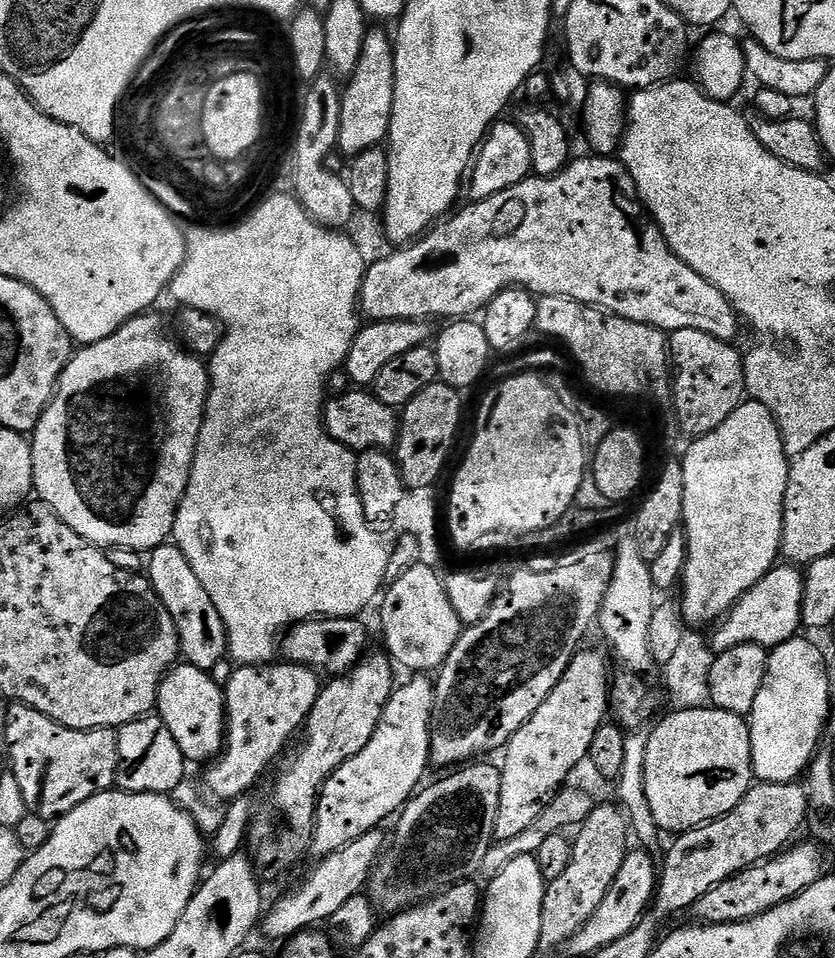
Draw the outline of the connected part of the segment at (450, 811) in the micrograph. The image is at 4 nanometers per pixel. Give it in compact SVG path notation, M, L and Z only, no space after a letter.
M472 762L467 766L457 767L449 776L441 778L437 784L421 787L416 795L404 805L399 813L398 819L395 821L396 833L390 836L390 843L387 845L383 856L376 862L376 867L372 869L372 879L366 885L367 895L370 897L377 913L383 914L385 917L396 915L397 912L404 911L405 908L414 908L417 904L424 903L425 900L431 900L433 896L438 896L442 892L447 892L454 884L462 884L473 879L472 875L479 870L484 864L484 859L488 856L488 847L494 844L496 840L496 819L498 818L498 806L500 805L500 795L502 794L502 773L499 767L494 763L480 764L484 762Z

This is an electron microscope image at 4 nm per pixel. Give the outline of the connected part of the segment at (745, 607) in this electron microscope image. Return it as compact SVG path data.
M787 562L771 568L734 607L715 625L716 633L710 636L713 653L725 652L742 644L760 644L766 649L777 648L782 642L793 639L801 631L802 594L804 573Z

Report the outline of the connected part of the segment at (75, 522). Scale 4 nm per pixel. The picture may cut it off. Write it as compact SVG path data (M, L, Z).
M141 314L135 316L133 320L127 320L125 324L118 330L114 330L114 334L110 334L110 338L102 338L102 342L94 342L93 344L83 345L79 350L73 351L72 360L62 370L60 375L60 383L56 385L56 393L52 396L52 401L48 403L48 409L42 414L42 418L38 422L36 431L31 433L30 443L32 445L32 486L35 495L48 504L62 518L62 522L66 522L66 526L70 526L70 530L74 530L82 538L86 538L90 543L95 544L105 550L111 548L129 548L132 552L144 552L143 554L151 553L153 548L159 548L172 535L172 527L174 526L174 518L178 506L182 502L182 498L186 494L186 486L190 482L190 470L194 462L194 454L198 446L198 434L202 430L202 422L204 421L204 411L206 410L206 402L208 401L208 366L201 357L195 352L188 351L183 347L179 339L170 337L164 333L164 324L158 317L153 314Z

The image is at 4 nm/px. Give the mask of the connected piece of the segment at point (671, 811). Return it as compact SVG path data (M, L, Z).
M707 706L694 709L682 709L680 711L669 711L669 716L665 720L657 719L655 721L656 729L653 727L649 731L649 745L646 747L645 756L645 792L647 801L650 802L650 811L654 814L654 822L659 831L666 834L679 834L681 832L689 832L703 824L709 824L711 820L722 818L726 814L730 814L730 810L734 810L734 806L738 806L738 802L742 802L742 798L748 793L749 788L754 783L752 775L752 751L750 750L750 730L748 729L748 720L745 717L727 712L715 706Z

